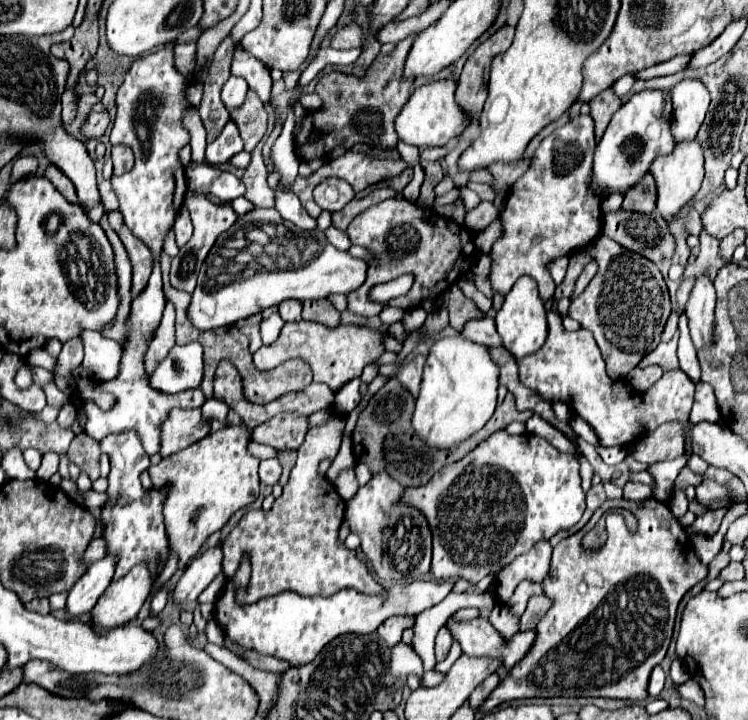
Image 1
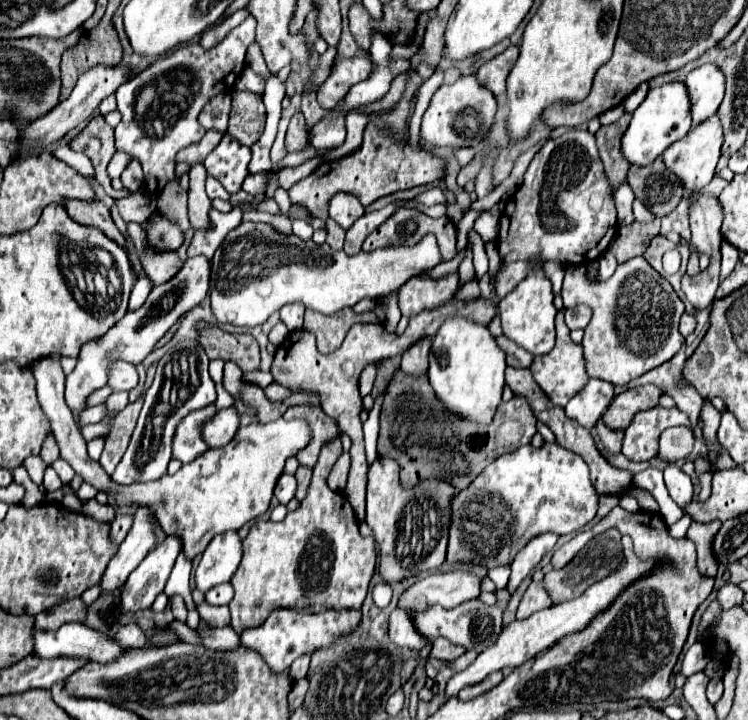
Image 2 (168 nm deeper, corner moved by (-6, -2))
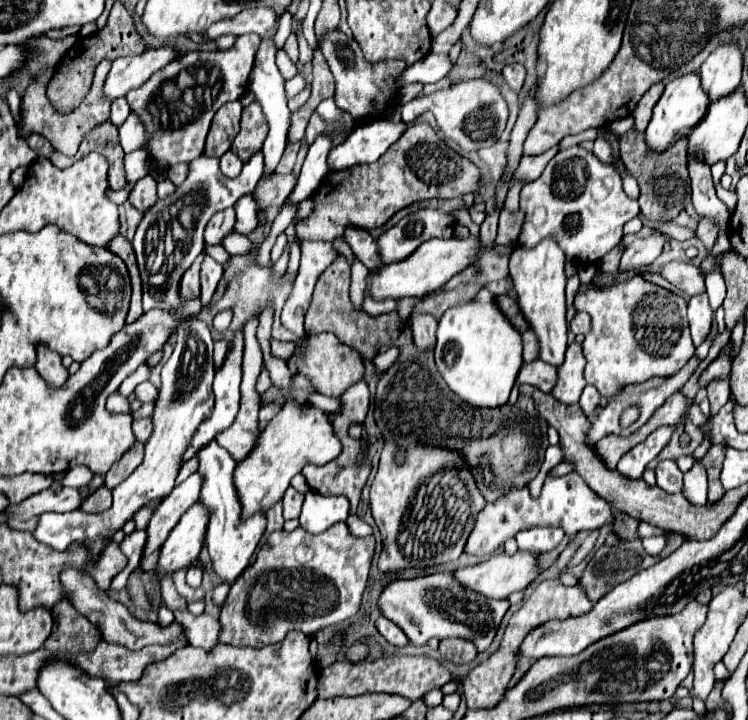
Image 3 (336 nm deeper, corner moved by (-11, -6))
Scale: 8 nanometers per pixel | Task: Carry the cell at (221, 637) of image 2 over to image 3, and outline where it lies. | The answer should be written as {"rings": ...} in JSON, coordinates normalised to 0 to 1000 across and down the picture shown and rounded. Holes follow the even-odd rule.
{"rings":[[[87,790],[82,796],[82,807],[84,807],[84,815],[87,821],[92,824],[95,835],[98,835],[98,843],[106,846],[106,851],[111,851],[114,857],[119,857],[122,865],[132,868],[135,874],[135,885],[140,885],[143,890],[154,890],[154,893],[164,893],[170,896],[172,901],[191,901],[194,896],[202,896],[202,893],[213,893],[213,896],[229,896],[237,885],[247,885],[247,876],[242,868],[237,868],[237,863],[231,863],[229,868],[223,871],[215,871],[210,865],[199,865],[199,863],[186,863],[180,860],[167,840],[146,832],[146,826],[140,821],[135,821],[127,807],[122,807],[122,801],[114,801],[111,796],[100,793],[100,790]]]}

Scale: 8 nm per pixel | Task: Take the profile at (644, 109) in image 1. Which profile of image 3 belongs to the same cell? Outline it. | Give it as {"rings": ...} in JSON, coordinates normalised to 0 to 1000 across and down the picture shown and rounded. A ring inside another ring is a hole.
{"rings":[[[921,101],[908,110],[894,113],[884,138],[878,140],[878,146],[873,151],[873,163],[870,163],[865,182],[862,182],[865,207],[884,213],[892,204],[902,201],[910,190],[918,190],[924,185],[924,179],[943,163],[945,149],[948,149],[948,135],[945,135],[945,129],[940,129],[932,101]]]}

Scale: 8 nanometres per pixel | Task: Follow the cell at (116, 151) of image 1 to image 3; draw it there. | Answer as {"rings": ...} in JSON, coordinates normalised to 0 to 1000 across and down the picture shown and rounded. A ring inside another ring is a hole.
{"rings":[[[194,243],[191,249],[186,249],[186,251],[178,257],[175,271],[172,271],[172,282],[175,282],[180,290],[194,293],[194,290],[199,290],[207,279],[210,279],[210,251],[207,251],[207,246]]]}

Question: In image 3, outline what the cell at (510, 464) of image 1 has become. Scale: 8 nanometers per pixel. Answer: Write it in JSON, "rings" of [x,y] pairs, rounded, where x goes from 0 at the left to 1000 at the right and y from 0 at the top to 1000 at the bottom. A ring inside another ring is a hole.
{"rings":[[[769,654],[758,660],[737,660],[731,657],[723,688],[710,690],[707,674],[699,676],[683,676],[678,685],[664,690],[664,696],[651,699],[635,724],[635,732],[622,754],[624,771],[659,771],[678,749],[686,749],[691,740],[713,732],[750,732],[755,743],[769,743],[774,738],[793,738],[798,732],[811,729],[820,721],[817,704],[811,696],[806,696],[801,688],[795,688],[793,679],[774,663]]]}

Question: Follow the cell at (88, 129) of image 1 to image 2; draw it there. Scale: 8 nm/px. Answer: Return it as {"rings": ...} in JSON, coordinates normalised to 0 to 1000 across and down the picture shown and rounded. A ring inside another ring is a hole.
{"rings":[[[136,160],[126,163],[110,179],[110,185],[94,196],[94,207],[96,210],[110,210],[112,215],[118,215],[123,221],[126,235],[128,235],[128,246],[131,246],[131,254],[139,260],[139,265],[147,274],[158,276],[158,274],[168,272],[168,263],[150,263],[147,246],[142,240],[142,232],[144,232],[150,215],[155,213],[155,207],[152,207],[152,179],[139,168]]]}

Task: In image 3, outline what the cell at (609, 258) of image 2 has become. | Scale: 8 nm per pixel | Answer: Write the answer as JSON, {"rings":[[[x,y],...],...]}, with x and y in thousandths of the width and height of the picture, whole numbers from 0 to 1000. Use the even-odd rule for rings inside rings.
{"rings":[[[886,326],[886,329],[868,329],[868,332],[852,332],[849,338],[844,338],[833,357],[830,357],[830,365],[828,365],[828,374],[849,374],[849,371],[857,371],[857,368],[868,368],[873,365],[884,349],[886,349],[886,340],[889,335],[894,335],[897,329],[894,326]]]}

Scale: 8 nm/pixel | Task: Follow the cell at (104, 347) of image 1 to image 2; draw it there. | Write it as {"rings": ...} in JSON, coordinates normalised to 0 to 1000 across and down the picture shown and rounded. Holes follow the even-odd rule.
{"rings":[[[155,501],[147,513],[144,535],[152,543],[176,543],[184,535],[184,515],[168,501]]]}

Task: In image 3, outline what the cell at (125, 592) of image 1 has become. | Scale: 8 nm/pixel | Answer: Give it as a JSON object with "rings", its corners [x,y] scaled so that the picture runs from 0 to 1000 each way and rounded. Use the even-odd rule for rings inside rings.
{"rings":[[[261,699],[245,713],[239,726],[231,732],[223,751],[213,763],[213,776],[207,782],[207,790],[199,796],[205,813],[213,815],[218,801],[231,799],[234,793],[255,785],[266,774],[266,765],[274,757],[277,724],[279,713],[277,704],[271,704],[269,699]]]}

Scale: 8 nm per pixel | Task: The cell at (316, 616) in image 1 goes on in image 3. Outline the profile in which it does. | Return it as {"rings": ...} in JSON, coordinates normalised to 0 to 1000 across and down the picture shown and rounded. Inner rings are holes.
{"rings":[[[691,765],[686,774],[680,774],[675,768],[667,768],[667,771],[659,771],[654,779],[646,779],[640,785],[619,788],[619,790],[608,793],[608,804],[622,818],[635,821],[640,826],[648,826],[648,829],[656,829],[656,832],[678,832],[683,824],[699,821],[710,807],[715,807],[715,801],[718,801],[715,776],[718,776],[718,771],[699,768],[699,765]]]}

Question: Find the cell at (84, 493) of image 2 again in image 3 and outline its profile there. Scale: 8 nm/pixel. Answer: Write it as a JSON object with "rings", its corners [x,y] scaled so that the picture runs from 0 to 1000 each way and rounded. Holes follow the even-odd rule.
{"rings":[[[135,674],[130,682],[122,685],[122,690],[116,690],[108,699],[106,707],[114,710],[114,713],[132,713],[132,710],[138,713],[146,704],[148,704],[148,682],[140,674]]]}

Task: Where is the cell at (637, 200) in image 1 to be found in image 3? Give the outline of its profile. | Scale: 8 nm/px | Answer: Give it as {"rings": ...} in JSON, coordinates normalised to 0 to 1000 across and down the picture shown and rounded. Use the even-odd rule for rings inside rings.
{"rings":[[[844,179],[830,190],[830,221],[838,238],[852,249],[857,260],[854,288],[857,299],[870,307],[897,307],[902,304],[918,285],[924,274],[921,240],[918,240],[918,193],[905,196],[886,213],[870,213],[862,204],[860,185],[844,185]]]}

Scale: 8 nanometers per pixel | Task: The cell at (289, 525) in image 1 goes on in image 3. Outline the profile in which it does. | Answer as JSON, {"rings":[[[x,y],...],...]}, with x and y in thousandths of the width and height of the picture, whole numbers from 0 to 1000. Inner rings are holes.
{"rings":[[[448,726],[437,738],[418,743],[397,732],[394,738],[365,738],[354,757],[346,763],[341,782],[333,785],[309,813],[306,829],[295,843],[295,879],[293,890],[303,896],[336,896],[352,899],[378,890],[386,876],[405,876],[408,882],[424,879],[432,871],[453,868],[477,854],[483,829],[491,815],[496,779],[501,771],[501,746],[475,746],[464,726]]]}

